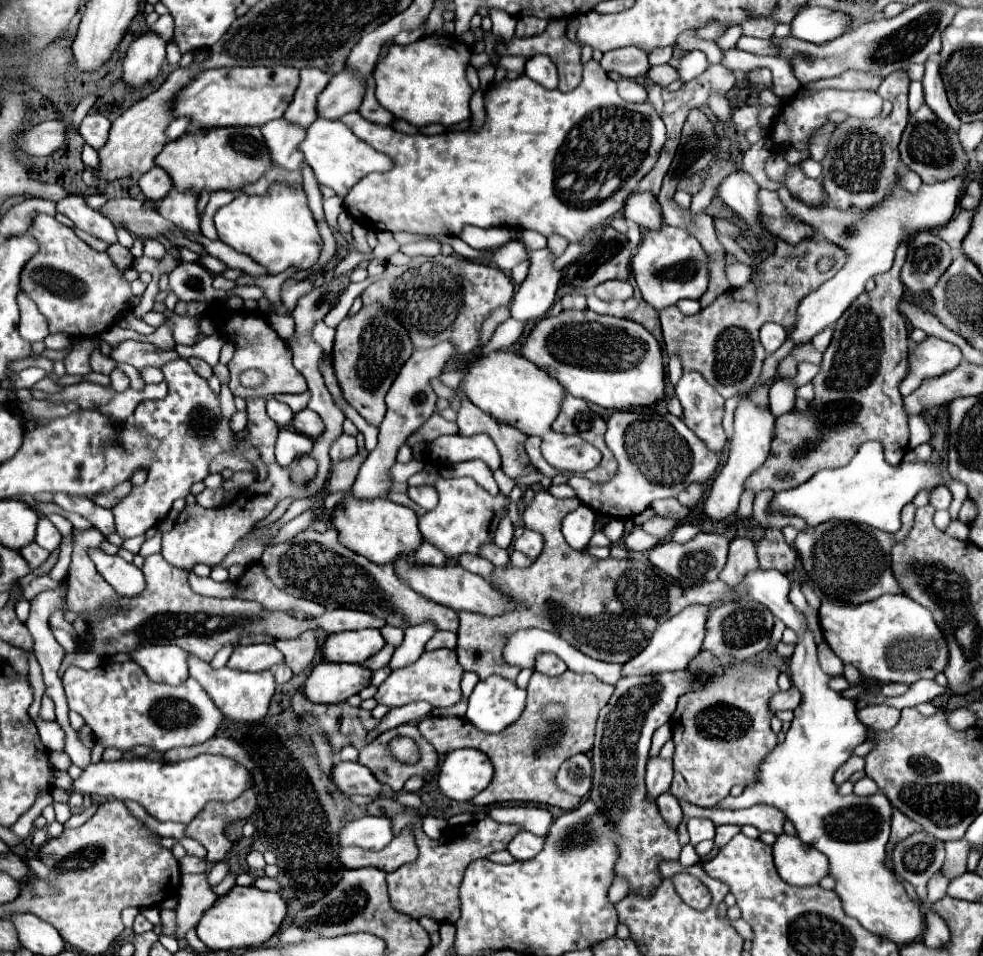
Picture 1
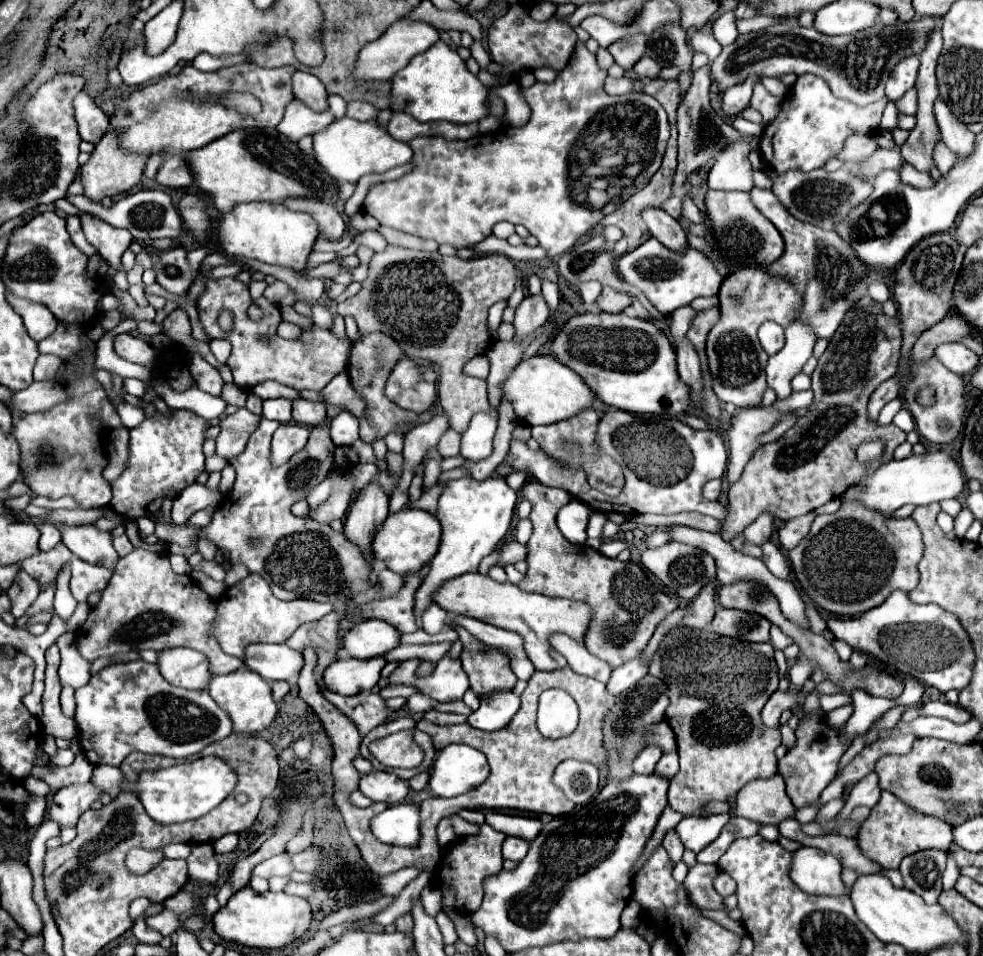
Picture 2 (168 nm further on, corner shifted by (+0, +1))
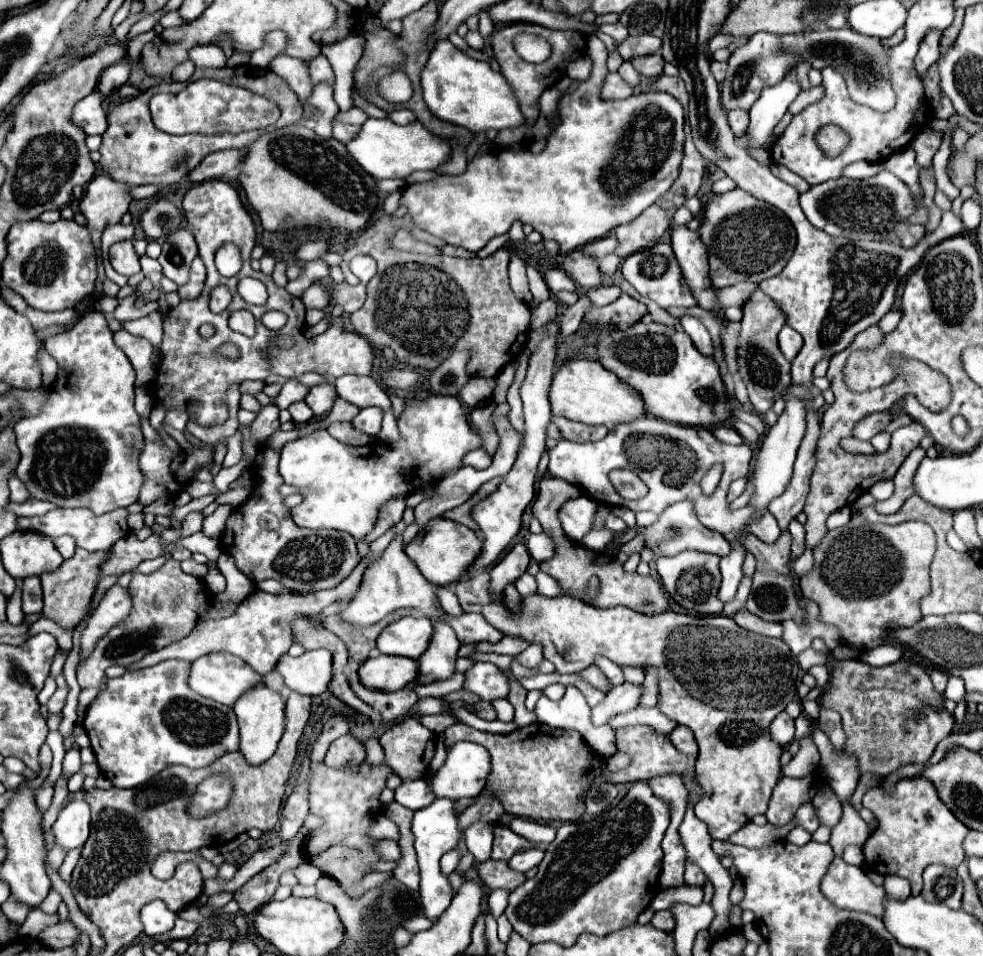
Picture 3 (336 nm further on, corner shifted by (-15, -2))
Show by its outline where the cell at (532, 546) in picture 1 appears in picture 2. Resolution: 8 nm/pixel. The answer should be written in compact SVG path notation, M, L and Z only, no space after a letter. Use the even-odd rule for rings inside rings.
M509 542L509 544L503 544L499 548L499 560L497 560L497 566L505 566L505 564L515 564L519 560L525 560L525 554L527 554L527 546L525 544L519 544L519 542Z

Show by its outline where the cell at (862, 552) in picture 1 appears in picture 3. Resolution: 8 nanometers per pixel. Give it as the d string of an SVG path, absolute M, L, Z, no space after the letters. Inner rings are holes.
M852 507L848 525L828 531L826 537L814 549L814 567L800 577L800 591L806 599L820 607L820 619L840 629L842 643L850 643L854 649L872 649L886 643L892 627L904 627L916 623L922 617L920 599L928 595L930 587L930 563L936 553L936 535L932 527L922 521L906 521L900 525L870 523L860 515L858 507Z

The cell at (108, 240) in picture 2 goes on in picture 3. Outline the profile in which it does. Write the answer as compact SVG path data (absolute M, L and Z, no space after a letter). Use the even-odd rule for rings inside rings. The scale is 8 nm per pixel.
M132 239L114 243L108 253L110 253L110 263L112 263L112 267L114 267L118 273L130 277L130 275L134 275L134 273L140 271L140 261L138 261L138 255L136 255L136 251L134 251Z

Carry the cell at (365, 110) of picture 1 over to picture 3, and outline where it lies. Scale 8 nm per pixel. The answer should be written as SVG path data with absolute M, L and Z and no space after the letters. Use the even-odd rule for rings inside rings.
M352 107L352 111L338 113L334 119L340 119L340 123L350 123L350 125L358 125L358 127L360 127L360 125L368 119L368 115L366 115L366 111L360 109L360 107Z

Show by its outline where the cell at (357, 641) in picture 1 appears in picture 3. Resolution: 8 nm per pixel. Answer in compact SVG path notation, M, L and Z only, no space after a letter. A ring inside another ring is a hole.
M402 617L390 623L376 639L376 649L384 655L400 655L418 659L432 637L432 621L428 617Z

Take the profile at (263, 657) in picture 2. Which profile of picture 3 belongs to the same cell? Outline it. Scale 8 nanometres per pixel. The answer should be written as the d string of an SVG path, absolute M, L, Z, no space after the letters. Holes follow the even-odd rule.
M326 649L306 651L300 657L286 653L278 659L276 671L292 691L300 695L320 695L332 679L332 655Z

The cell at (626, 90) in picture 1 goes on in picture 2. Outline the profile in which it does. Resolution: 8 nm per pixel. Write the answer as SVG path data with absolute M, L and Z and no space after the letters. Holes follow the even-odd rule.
M607 76L607 80L605 80L605 92L607 94L627 94L631 90L633 90L633 84L625 76L623 78L611 78L611 76Z

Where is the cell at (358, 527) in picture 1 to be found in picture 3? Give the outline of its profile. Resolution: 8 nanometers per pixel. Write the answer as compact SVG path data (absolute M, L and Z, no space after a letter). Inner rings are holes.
M436 517L426 523L424 531L420 531L410 543L406 543L404 551L406 551L406 555L410 555L410 559L418 567L418 571L432 585L442 587L442 585L460 581L460 575L464 575L464 567L468 567L468 563L472 563L472 559L480 553L480 539L466 525L448 521L444 517Z

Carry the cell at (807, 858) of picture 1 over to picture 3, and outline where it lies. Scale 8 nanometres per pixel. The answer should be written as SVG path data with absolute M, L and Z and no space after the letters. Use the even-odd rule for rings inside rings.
M842 857L832 859L826 875L822 877L820 889L840 909L862 911L876 917L884 913L884 889L874 885L860 867L844 863Z

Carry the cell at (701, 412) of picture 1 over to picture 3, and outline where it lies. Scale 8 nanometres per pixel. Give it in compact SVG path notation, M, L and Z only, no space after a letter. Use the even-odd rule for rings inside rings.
M682 317L680 319L680 325L682 329L690 335L694 347L704 355L704 357L712 357L714 355L714 347L712 347L712 339L710 339L710 333L706 331L706 327L694 319L694 317Z

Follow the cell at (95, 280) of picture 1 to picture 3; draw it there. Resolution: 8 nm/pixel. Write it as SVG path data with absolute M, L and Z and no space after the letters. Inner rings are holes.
M20 221L12 225L6 243L8 257L2 263L2 283L20 293L32 307L40 311L74 309L82 299L94 295L98 279L96 249L90 231L76 221Z

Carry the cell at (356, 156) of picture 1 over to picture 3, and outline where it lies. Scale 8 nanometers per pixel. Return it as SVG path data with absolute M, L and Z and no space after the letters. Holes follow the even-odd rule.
M368 119L358 135L346 143L352 159L374 179L404 179L414 171L432 171L450 157L450 145L434 137L418 121L410 125L396 125L390 119Z

